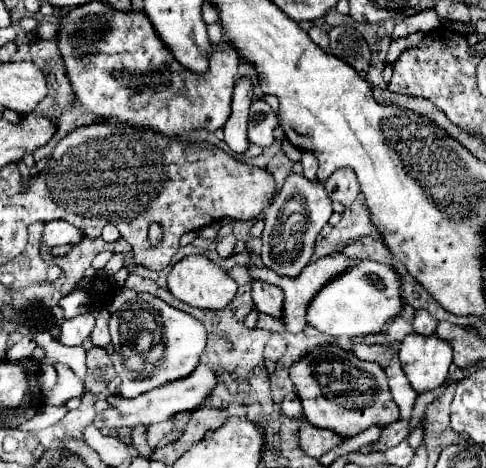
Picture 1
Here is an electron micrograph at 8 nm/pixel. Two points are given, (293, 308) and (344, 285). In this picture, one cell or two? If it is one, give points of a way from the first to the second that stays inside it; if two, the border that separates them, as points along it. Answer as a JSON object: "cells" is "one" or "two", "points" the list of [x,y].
{"cells":"two","points":[[308,323],[306,315],[309,302],[313,301],[313,298],[327,285],[327,282],[333,281],[333,278],[339,277],[343,272],[353,268]]}

